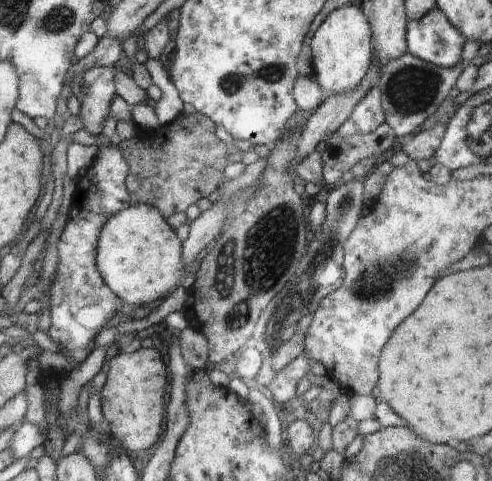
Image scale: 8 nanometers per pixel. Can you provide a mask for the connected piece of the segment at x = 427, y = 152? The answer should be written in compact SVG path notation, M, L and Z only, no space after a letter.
M448 121L435 122L428 130L422 129L410 142L403 145L403 152L416 162L429 159L440 147L447 124Z

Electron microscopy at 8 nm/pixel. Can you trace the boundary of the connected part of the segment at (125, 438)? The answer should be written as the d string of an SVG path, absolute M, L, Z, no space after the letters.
M140 348L132 354L112 352L109 356L110 372L100 391L101 410L111 434L131 453L148 450L162 432L164 420L164 384L168 374L156 349Z

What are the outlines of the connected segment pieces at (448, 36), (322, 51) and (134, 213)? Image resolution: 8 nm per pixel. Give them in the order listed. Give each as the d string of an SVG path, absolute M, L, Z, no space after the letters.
M436 7L422 19L412 19L408 30L408 53L435 68L452 69L460 64L466 38Z
M348 4L334 10L312 36L313 76L328 95L342 95L358 87L372 64L372 46L370 46L370 26L360 8Z
M129 205L106 222L97 246L97 270L110 290L134 309L171 296L184 270L183 245L156 207Z

